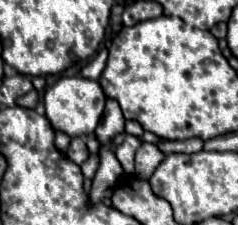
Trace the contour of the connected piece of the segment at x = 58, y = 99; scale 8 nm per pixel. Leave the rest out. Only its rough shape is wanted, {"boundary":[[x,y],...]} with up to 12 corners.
{"boundary":[[61,78],[43,94],[55,130],[87,136],[105,110],[97,80]]}

